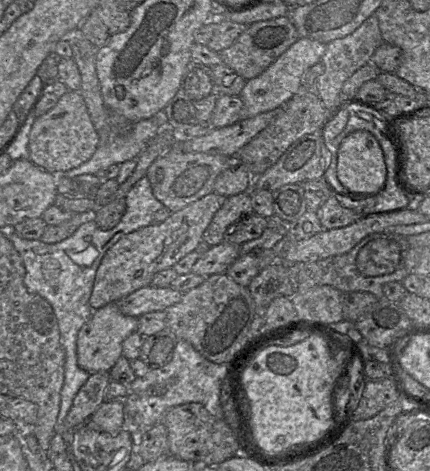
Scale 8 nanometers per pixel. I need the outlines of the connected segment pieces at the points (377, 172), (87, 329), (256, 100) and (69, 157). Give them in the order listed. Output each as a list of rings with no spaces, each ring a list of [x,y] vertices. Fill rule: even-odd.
[[[355,131],[346,136],[338,148],[337,176],[343,186],[341,192],[362,195],[377,193],[384,185],[387,166],[377,139],[368,131]]]
[[[111,302],[95,310],[90,320],[82,326],[77,336],[78,365],[90,374],[110,372],[122,356],[124,340],[138,329],[138,318],[124,315],[117,302]]]
[[[299,38],[260,75],[246,82],[247,85],[239,97],[244,101],[251,115],[282,109],[286,102],[300,92],[301,78],[304,73],[321,62],[326,45],[309,38]]]
[[[80,91],[64,94],[55,107],[33,122],[26,146],[26,157],[35,165],[57,175],[63,174],[88,161],[101,145]]]

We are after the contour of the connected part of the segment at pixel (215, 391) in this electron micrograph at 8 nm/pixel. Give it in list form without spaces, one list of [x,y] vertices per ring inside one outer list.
[[[178,339],[174,356],[171,361],[161,368],[150,369],[143,377],[136,379],[129,386],[127,401],[124,402],[132,408],[136,408],[134,420],[140,425],[153,426],[159,423],[164,414],[173,407],[186,403],[201,403],[206,406],[209,413],[216,418],[224,418],[220,407],[220,392],[226,373],[226,364],[216,364],[206,359],[189,342]]]

